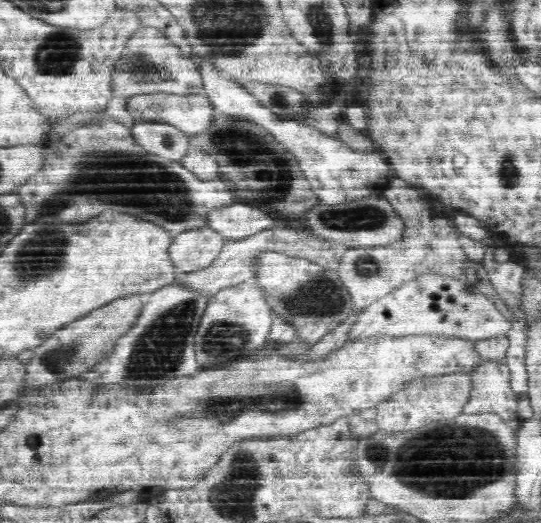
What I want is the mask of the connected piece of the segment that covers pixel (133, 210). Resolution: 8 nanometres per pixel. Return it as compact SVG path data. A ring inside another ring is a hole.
M108 121L100 133L76 127L64 137L64 141L68 145L62 145L62 151L56 149L58 157L48 159L44 173L40 173L40 177L32 177L28 185L20 185L18 189L20 201L26 207L26 223L74 225L104 211L116 211L134 217L142 215L140 219L146 219L177 236L191 229L203 228L209 222L208 213L236 203L234 189L226 179L216 175L214 179L198 179L178 161L158 161L156 155L144 153L132 141L130 128L116 121ZM112 191L114 199L110 201Z

